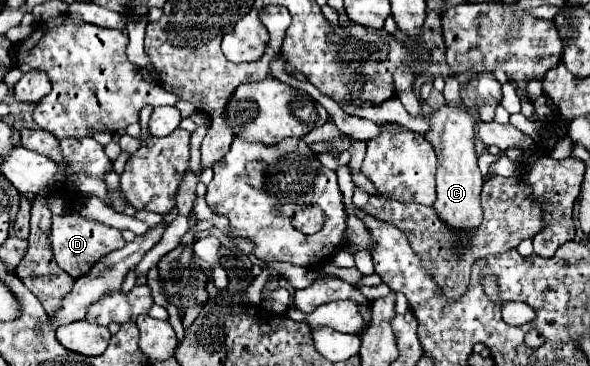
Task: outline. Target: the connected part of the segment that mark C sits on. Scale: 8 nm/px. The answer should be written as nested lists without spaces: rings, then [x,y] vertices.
[[[442,104],[436,108],[436,114],[426,118],[430,122],[430,132],[424,134],[426,140],[436,150],[438,156],[438,172],[436,172],[436,202],[434,210],[438,218],[444,220],[450,228],[458,230],[474,230],[482,222],[482,206],[480,206],[480,190],[484,178],[478,170],[478,154],[474,150],[474,134],[476,134],[476,120],[464,106],[450,106]]]

